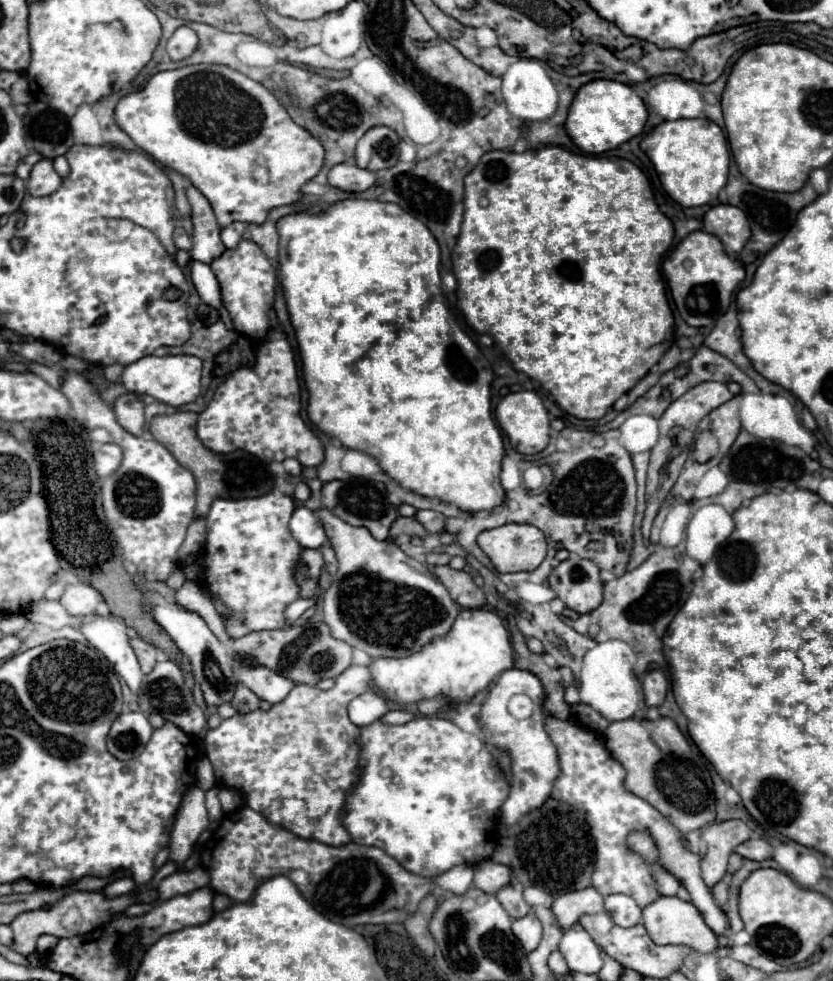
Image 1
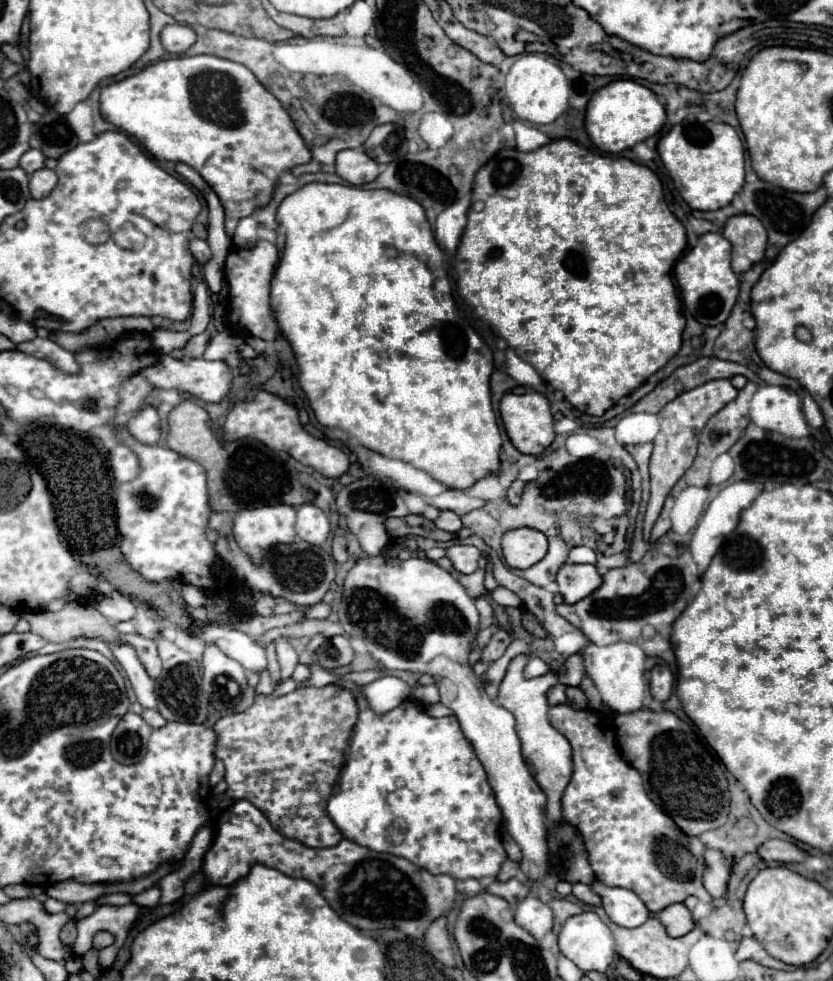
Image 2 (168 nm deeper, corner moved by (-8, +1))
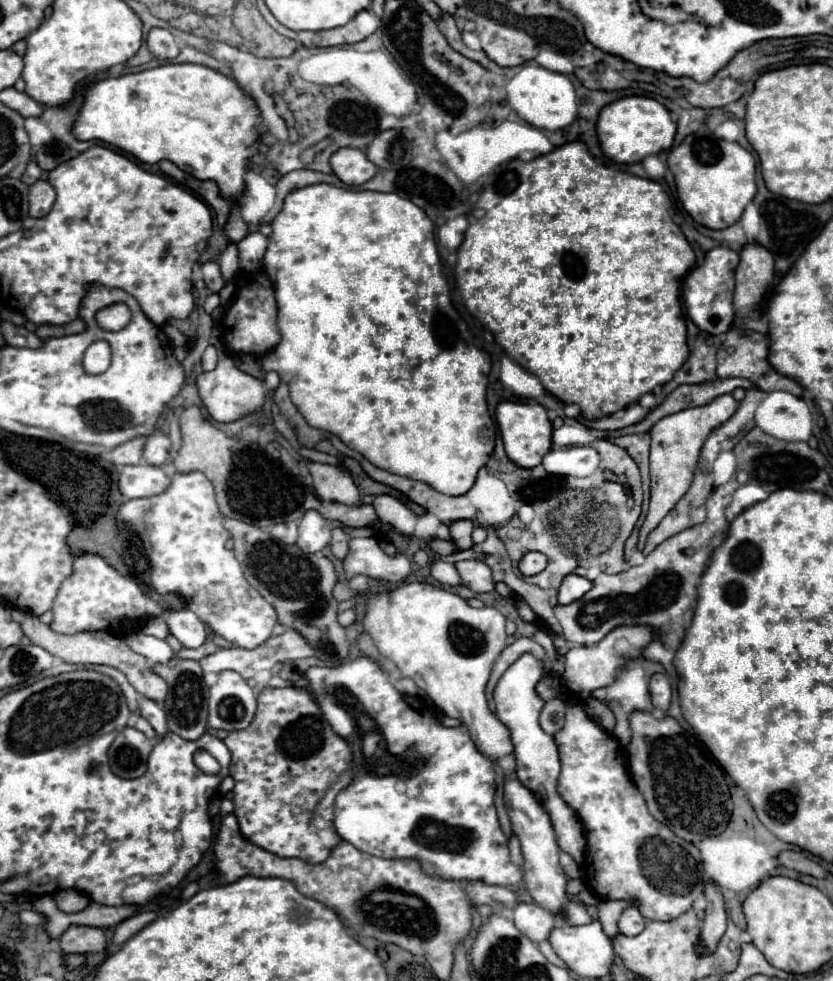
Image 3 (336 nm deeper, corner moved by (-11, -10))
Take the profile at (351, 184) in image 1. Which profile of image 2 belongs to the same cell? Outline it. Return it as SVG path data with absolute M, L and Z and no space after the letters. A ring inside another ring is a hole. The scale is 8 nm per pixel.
M346 149L346 151L338 153L338 157L336 157L336 175L342 177L344 181L348 181L350 185L364 185L364 183L374 181L380 175L380 165L374 159L366 157L364 149Z

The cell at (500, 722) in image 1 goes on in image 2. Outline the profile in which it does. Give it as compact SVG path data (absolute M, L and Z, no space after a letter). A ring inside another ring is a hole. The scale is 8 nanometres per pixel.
M514 657L514 661L510 663L510 669L506 671L506 677L500 685L500 693L498 693L498 705L502 705L504 709L508 709L514 717L516 717L516 733L522 741L522 755L524 759L532 765L534 769L534 777L540 785L540 789L546 793L548 801L546 801L546 817L552 823L562 821L562 811L560 811L560 797L566 789L566 785L570 783L574 765L572 765L572 749L570 743L566 741L564 735L560 735L550 723L548 723L548 691L554 687L556 677L554 675L542 675L536 679L524 679L522 671L526 665L528 657Z

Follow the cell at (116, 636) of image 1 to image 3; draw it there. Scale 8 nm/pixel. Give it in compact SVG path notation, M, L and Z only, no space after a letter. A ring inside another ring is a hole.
M143 698L141 704L141 716L153 726L153 730L157 732L157 738L163 738L169 730L167 730L167 718L165 718L165 710L161 704L149 700L149 698Z

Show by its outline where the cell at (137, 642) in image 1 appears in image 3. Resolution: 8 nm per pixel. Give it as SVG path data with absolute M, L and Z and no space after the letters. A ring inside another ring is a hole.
M33 614L27 616L25 622L21 622L21 628L33 644L45 648L49 654L53 654L53 656L57 656L57 658L61 658L69 664L105 664L105 666L113 666L113 668L121 670L127 676L127 680L133 684L133 688L141 696L149 698L149 700L155 700L155 702L163 702L165 696L167 696L165 680L161 680L161 676L157 676L151 670L151 664L147 662L147 658L133 652L127 646L125 638L121 638L121 636L113 636L111 632L79 632L79 634L73 634L73 636L57 634L47 624L39 622L39 618L33 616Z

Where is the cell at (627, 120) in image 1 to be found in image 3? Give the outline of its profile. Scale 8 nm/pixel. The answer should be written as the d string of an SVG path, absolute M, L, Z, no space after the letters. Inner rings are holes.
M627 96L607 104L597 120L597 136L601 142L601 150L607 158L619 164L635 164L645 156L665 152L675 142L677 124L673 122L669 110L653 98L645 96Z

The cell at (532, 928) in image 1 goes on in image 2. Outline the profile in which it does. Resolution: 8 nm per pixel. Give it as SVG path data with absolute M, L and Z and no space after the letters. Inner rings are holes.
M526 897L516 907L516 921L526 929L534 939L542 939L546 933L552 931L552 911L546 903Z

